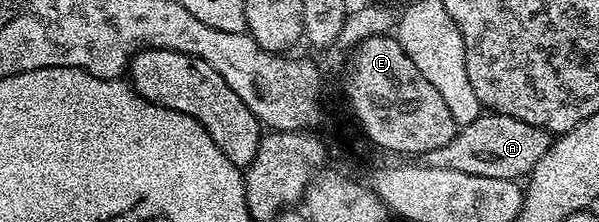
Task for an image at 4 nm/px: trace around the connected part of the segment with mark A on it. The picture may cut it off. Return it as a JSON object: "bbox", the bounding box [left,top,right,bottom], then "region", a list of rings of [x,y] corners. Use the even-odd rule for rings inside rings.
{"bbox":[414,112,553,181],"region":[[[483,112],[476,120],[462,125],[451,142],[436,150],[414,157],[419,166],[456,170],[463,174],[487,178],[518,181],[533,171],[536,162],[543,158],[553,141],[552,133],[543,127],[532,126],[510,115]]]}

